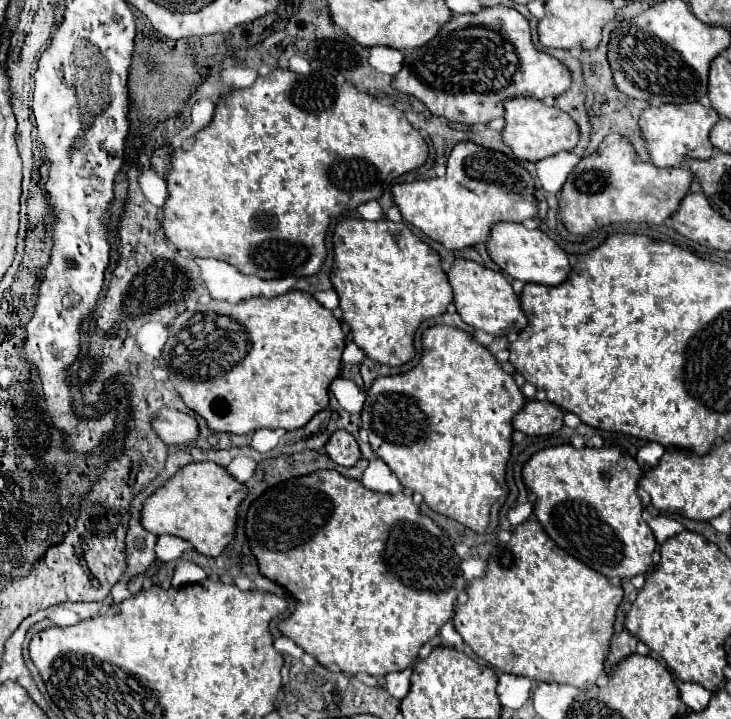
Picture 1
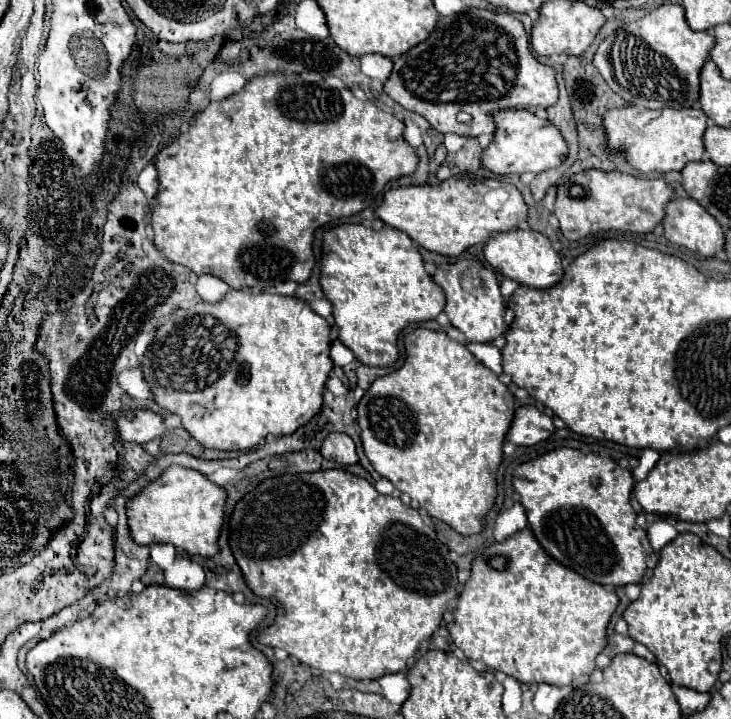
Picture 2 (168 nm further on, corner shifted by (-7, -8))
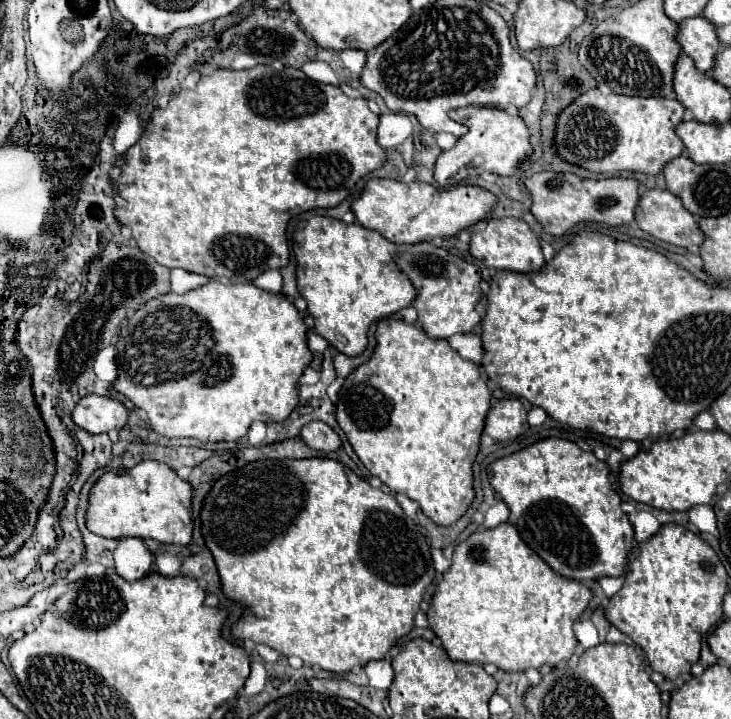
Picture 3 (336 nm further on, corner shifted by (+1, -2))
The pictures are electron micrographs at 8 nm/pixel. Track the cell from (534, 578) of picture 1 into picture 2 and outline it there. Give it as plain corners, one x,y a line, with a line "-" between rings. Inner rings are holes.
526,527
502,543
488,545
474,557
470,579
464,583
454,619
446,623
446,629
470,661
484,661
488,669
512,675
520,683
570,685
572,679
592,675
596,669
594,659
606,647
606,625
616,607
616,593
554,563

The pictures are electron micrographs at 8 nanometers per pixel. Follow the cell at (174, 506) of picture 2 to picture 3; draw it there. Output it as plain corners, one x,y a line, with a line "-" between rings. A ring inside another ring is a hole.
148,459
124,473
108,471
98,479
90,491
88,529
112,539
140,537
156,539
160,543
188,545
194,531
192,499
194,489
186,479
178,477
170,465

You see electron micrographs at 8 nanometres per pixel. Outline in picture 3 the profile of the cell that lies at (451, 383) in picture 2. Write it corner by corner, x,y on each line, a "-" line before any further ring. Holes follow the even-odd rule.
382,319
378,321
378,329
376,329
376,339
378,339
378,347
374,349
374,355
368,363
360,365
352,375
346,377
342,389
340,389
340,399
336,405
336,419
338,425
342,427
342,431
346,433
350,445
354,447
358,459
364,463
364,467
382,479
384,485
388,485
394,493
402,493
408,499
416,501
422,509
422,513
426,517
430,517
434,523
438,525
454,525
464,513
466,509
472,505
474,501
474,473
472,473
472,465
474,459
478,455
480,449
480,437
484,433
484,423
486,423
486,415
492,409
492,393
486,385
486,381
480,377
480,367
468,359
462,359
448,343
448,339
432,339
428,337
420,325
414,323
406,323
402,319

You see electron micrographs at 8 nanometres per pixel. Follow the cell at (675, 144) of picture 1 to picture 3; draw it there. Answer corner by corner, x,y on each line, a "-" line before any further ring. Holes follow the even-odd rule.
590,89
560,113
556,149
564,161
588,171
640,171
658,175
670,159
684,151
684,143
676,137
676,125
682,123
684,111
684,105
676,99
604,95
598,89

